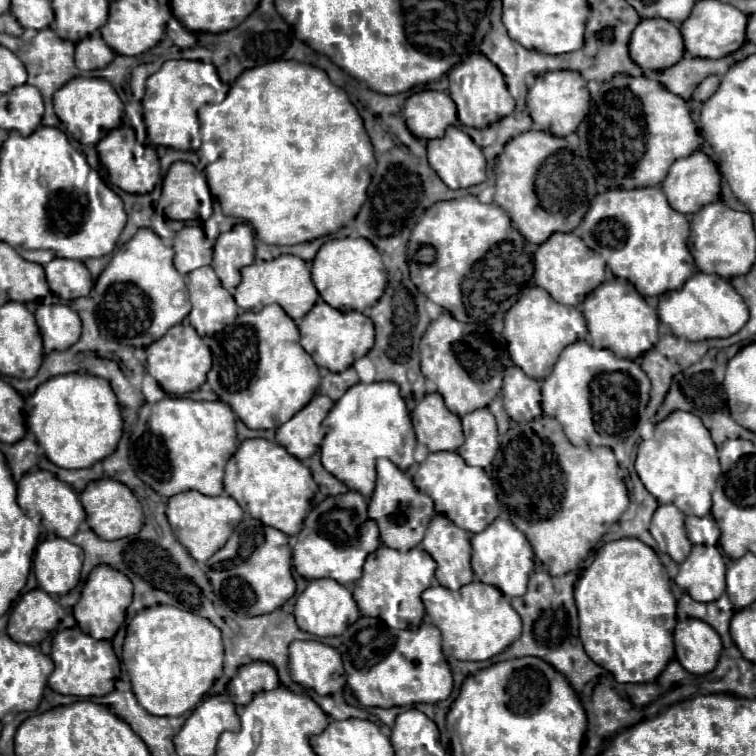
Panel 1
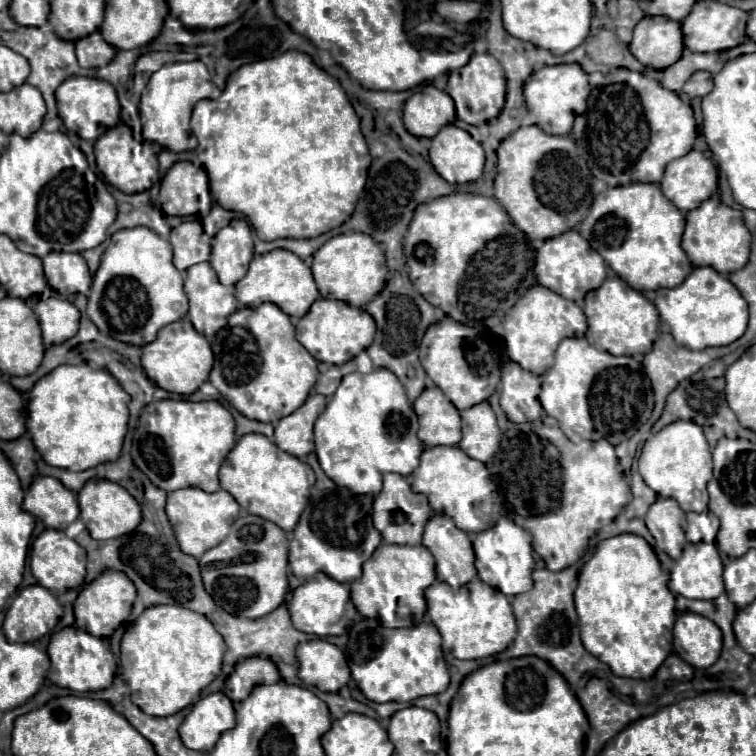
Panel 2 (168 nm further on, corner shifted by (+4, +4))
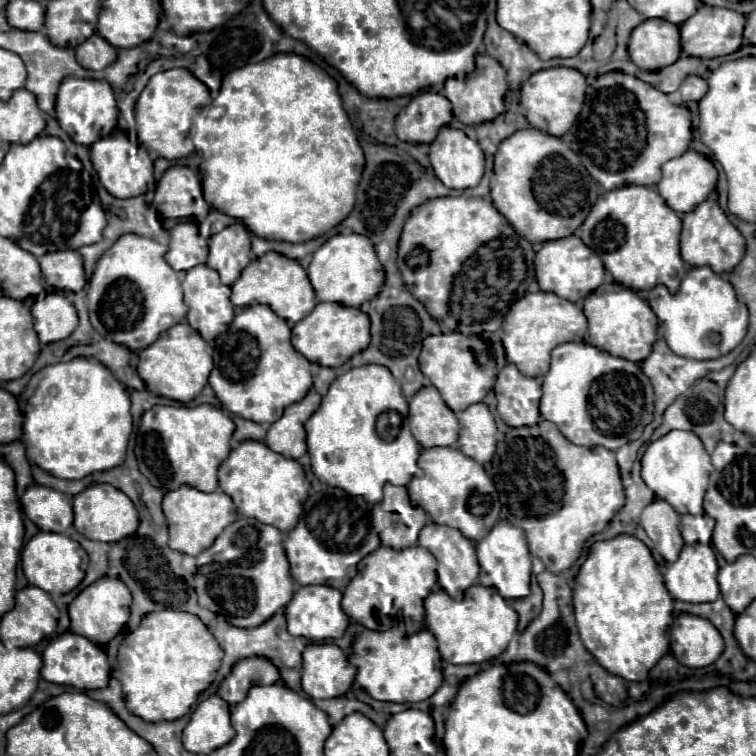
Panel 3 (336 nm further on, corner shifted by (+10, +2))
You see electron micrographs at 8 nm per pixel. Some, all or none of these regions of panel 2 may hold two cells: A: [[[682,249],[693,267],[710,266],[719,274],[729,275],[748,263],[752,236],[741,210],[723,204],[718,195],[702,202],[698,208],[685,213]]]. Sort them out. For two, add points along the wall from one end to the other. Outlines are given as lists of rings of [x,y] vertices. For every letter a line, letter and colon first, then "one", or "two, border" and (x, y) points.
A: one

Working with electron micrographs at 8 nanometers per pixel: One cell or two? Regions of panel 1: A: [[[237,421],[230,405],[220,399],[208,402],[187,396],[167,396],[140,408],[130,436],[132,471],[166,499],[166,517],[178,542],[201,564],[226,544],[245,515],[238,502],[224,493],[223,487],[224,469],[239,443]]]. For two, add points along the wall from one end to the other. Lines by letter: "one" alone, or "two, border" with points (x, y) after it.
A: two, border (223, 494), (205, 495), (195, 489), (189, 489), (175, 493), (166, 499)

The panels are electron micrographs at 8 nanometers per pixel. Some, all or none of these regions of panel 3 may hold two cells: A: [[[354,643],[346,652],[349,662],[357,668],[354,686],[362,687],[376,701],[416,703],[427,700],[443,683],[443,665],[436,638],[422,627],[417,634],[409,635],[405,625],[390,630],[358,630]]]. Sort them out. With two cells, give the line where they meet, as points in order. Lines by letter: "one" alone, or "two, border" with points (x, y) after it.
A: one

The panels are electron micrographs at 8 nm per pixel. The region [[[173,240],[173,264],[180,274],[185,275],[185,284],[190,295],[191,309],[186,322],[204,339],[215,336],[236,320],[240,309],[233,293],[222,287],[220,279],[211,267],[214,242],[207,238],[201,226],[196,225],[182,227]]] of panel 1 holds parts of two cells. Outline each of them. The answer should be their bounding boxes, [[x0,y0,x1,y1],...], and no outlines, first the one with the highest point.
[[173,226,214,275],[185,265,240,339]]

